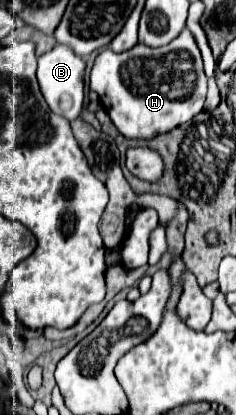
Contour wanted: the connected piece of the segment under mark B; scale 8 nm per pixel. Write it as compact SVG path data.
M55 45L55 49L51 49L49 53L39 57L39 67L37 67L37 81L39 81L39 89L49 105L49 109L69 121L77 119L79 113L83 111L83 99L85 99L85 83L83 83L83 75L85 75L85 61L81 57L77 57L67 45Z

